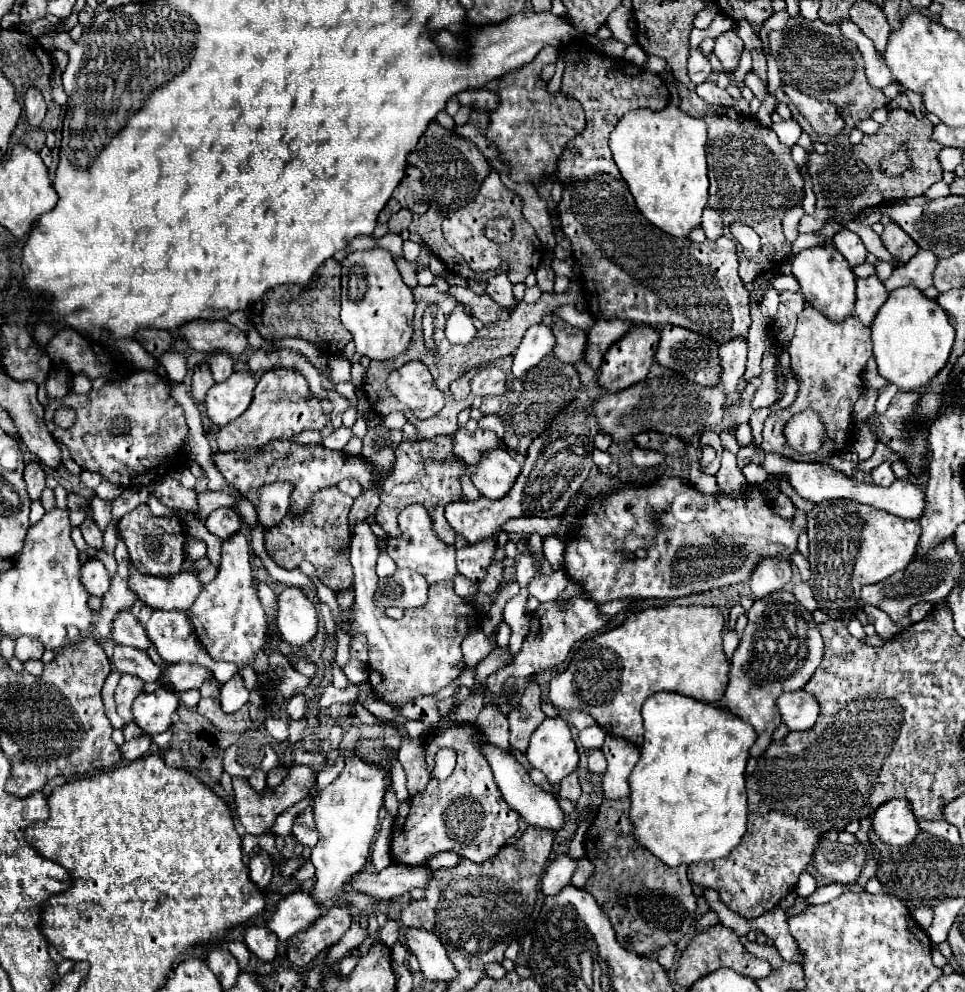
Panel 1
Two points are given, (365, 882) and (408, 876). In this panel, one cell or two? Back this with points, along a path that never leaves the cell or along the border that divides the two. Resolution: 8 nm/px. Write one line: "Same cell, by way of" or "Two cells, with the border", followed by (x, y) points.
Same cell, by way of (381, 890)

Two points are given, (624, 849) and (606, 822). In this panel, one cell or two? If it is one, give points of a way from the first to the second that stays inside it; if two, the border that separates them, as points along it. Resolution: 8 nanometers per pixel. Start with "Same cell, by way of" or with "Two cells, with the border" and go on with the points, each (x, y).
Same cell, by way of (611, 841)

